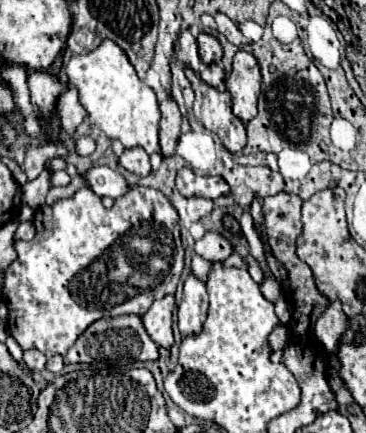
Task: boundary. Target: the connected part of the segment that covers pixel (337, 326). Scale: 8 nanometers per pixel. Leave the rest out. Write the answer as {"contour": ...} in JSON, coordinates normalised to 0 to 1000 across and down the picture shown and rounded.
{"contour":[[[918,693],[902,697],[891,721],[863,739],[863,753],[858,753],[863,781],[896,813],[918,808],[923,785],[945,762],[945,739],[951,739],[951,730],[940,725],[929,697],[918,697]]]}

